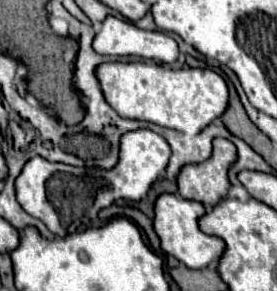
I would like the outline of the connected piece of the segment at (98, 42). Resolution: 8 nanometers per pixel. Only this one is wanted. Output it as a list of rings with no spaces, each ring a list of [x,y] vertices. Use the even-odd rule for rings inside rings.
[[[106,17],[102,29],[96,33],[94,51],[116,57],[144,57],[162,63],[174,63],[178,59],[178,43],[162,31],[146,31],[130,21],[118,17]]]

